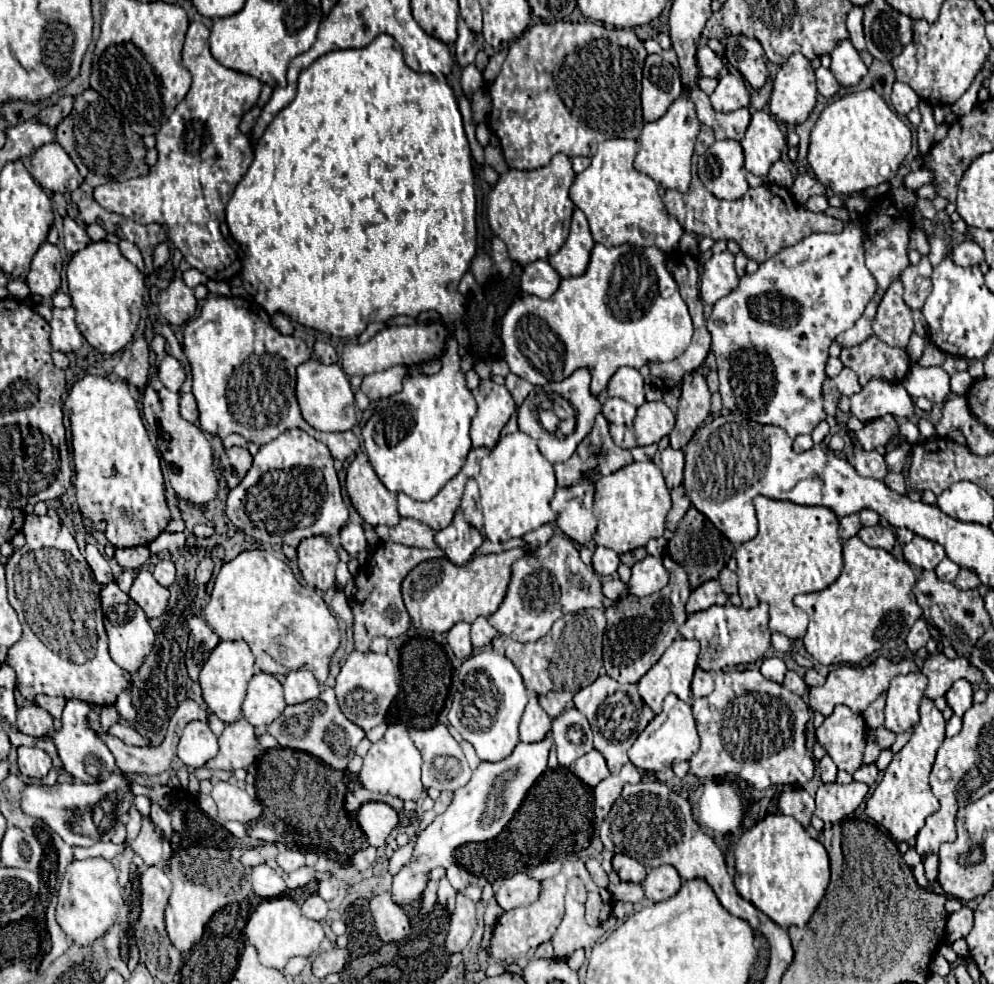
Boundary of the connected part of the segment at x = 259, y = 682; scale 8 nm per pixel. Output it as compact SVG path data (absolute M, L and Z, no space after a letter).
M257 672L251 682L243 702L243 716L251 726L271 724L285 708L281 682L267 672Z

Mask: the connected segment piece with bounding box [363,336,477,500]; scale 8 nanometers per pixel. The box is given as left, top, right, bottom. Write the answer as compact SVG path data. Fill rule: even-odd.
M449 336L443 368L431 376L407 376L399 394L377 402L373 416L363 428L365 452L385 488L403 492L413 500L431 500L465 464L471 450L469 426L475 412L475 398L459 368L459 344L455 336Z

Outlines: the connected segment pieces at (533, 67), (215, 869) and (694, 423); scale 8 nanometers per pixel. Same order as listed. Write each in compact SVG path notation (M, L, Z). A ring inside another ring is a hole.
M555 22L555 24L535 24L529 26L519 38L515 38L509 46L509 54L503 62L503 68L499 72L499 76L485 86L485 90L491 96L491 116L489 116L489 128L491 132L495 132L495 136L501 142L501 150L505 156L505 162L509 164L509 168L515 170L535 170L535 168L543 168L549 164L549 160L557 154L563 152L569 158L575 156L587 156L591 158L597 150L597 144L601 140L607 138L633 138L637 140L641 130L643 130L643 116L641 116L641 70L643 70L643 62L645 62L645 48L643 42L635 36L633 30L619 30L619 28L605 28L603 24L597 22Z
M191 846L176 851L169 862L169 878L173 882L173 892L165 908L165 927L171 944L179 952L189 952L202 939L205 924L217 910L251 894L241 862L233 860L227 850L219 848Z
M689 372L683 378L683 392L677 408L677 422L671 432L671 448L683 450L695 430L707 420L711 392L701 372Z

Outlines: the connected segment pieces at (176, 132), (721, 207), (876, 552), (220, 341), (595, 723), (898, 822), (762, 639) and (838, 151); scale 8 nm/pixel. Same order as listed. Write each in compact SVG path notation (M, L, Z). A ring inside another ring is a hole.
M203 22L189 24L183 66L193 78L191 90L157 132L157 164L147 176L97 186L93 200L107 212L121 214L137 224L157 222L165 226L169 240L193 268L211 280L229 282L241 272L241 260L223 238L219 226L225 220L225 206L237 182L253 162L253 146L239 130L239 120L255 106L261 82L249 74L221 66L211 56L209 28Z
M703 124L697 134L697 144L693 152L693 170L691 170L693 178L691 178L689 190L687 192L665 190L663 194L667 212L673 218L677 218L677 222L681 222L685 232L691 232L697 236L709 236L713 240L735 240L749 260L763 264L765 260L769 260L783 248L799 244L805 236L813 232L841 232L843 230L841 220L805 210L795 200L791 200L791 194L787 188L777 186L777 184L761 184L757 188L749 188L745 196L733 202L715 198L697 178L697 158L705 154L705 150L709 150L713 142L715 142L713 130Z
M857 536L845 540L843 544L843 560L845 568L841 576L827 586L821 592L811 594L799 594L795 598L795 606L807 612L809 616L809 628L803 636L803 644L807 652L821 664L859 664L861 660L869 658L873 652L887 652L895 654L903 648L905 638L915 624L915 620L921 618L919 604L913 604L913 586L917 582L911 566L905 560L897 560L893 554L889 554L883 548L871 548L865 542L861 542Z
M235 296L205 298L199 316L185 326L183 352L193 370L201 430L219 438L237 432L263 446L289 428L301 428L323 442L334 459L343 462L359 450L361 442L351 430L323 434L303 420L295 398L295 368L309 360L309 350L301 338L279 334L259 304Z
M607 674L599 676L593 684L581 688L573 696L573 702L575 708L587 716L595 738L595 748L607 760L609 772L617 774L617 770L621 770L629 762L627 750L635 740L635 736L639 734L637 730L643 730L649 724L649 720L655 716L655 712L643 702L635 684L621 684Z
M929 698L921 700L919 714L921 714L921 722L915 728L911 740L893 756L873 796L866 801L865 814L877 825L883 826L897 842L911 842L917 836L917 832L923 828L925 818L939 810L939 802L929 788L929 772L935 754L945 740L945 720L943 714L935 708L933 700Z
M731 604L727 606L711 606L707 610L695 612L687 618L687 622L681 626L683 638L695 638L701 642L699 652L699 668L703 670L725 670L733 668L737 664L749 664L763 658L763 654L769 650L771 632L769 632L769 606L759 604L751 610L735 608Z
M859 90L833 100L819 116L811 130L807 162L815 178L835 194L853 196L869 186L879 186L887 178L879 174L881 166L889 166L895 174L911 152L911 130L887 106L875 90Z

